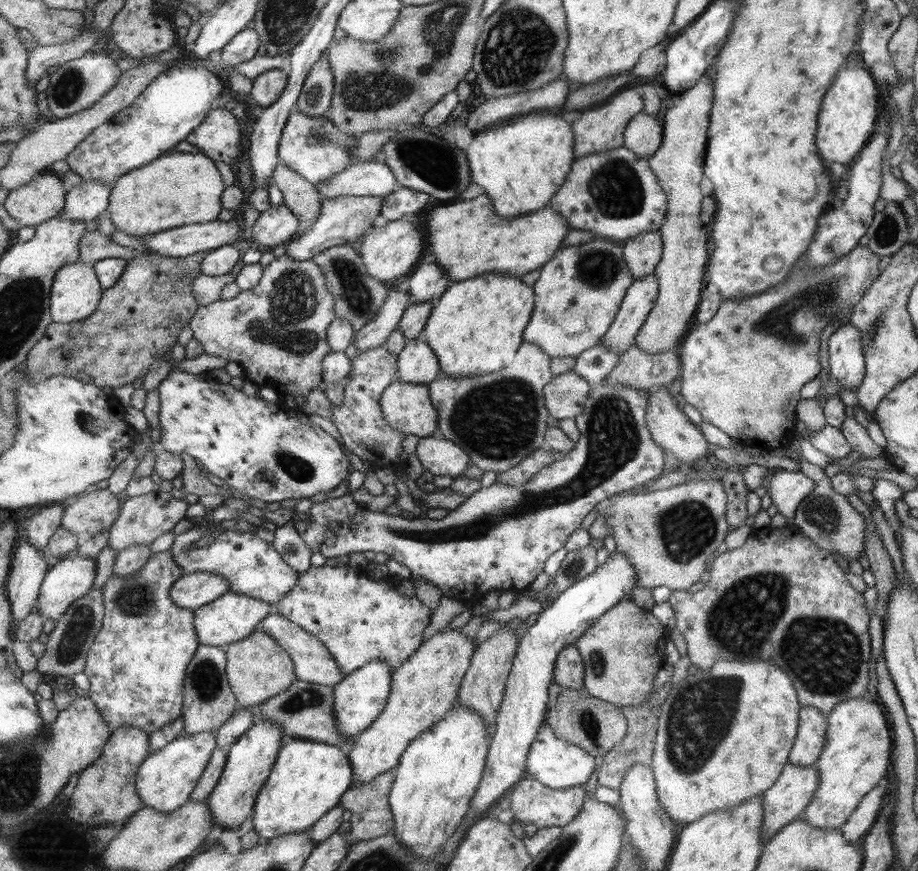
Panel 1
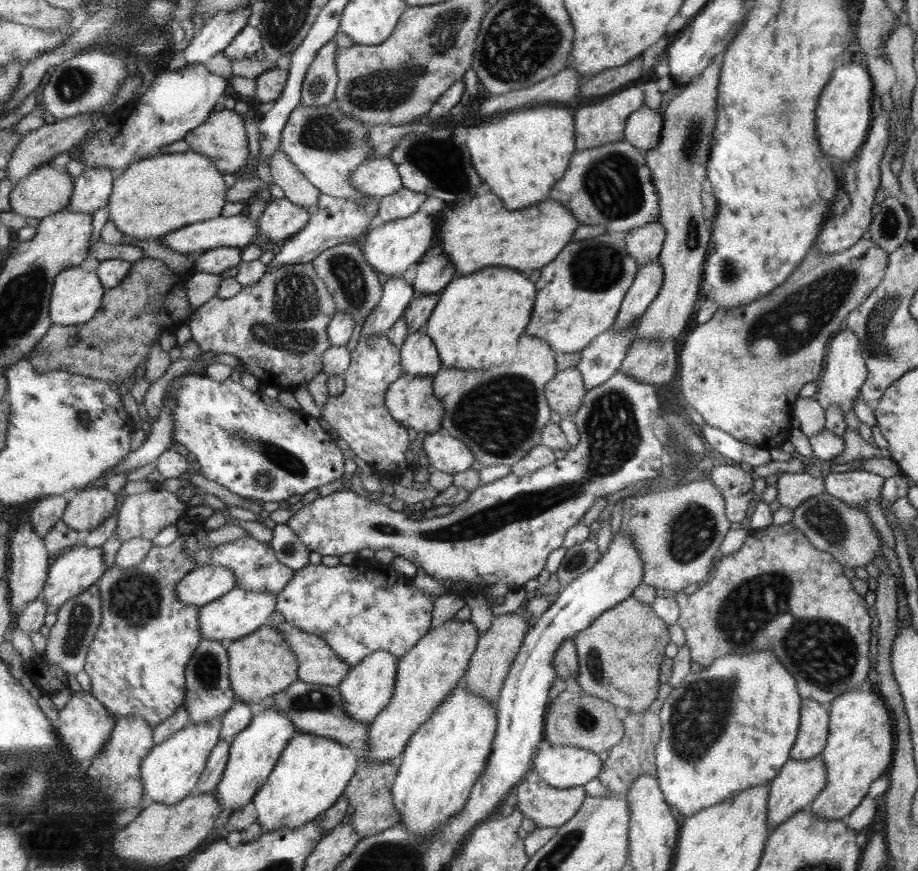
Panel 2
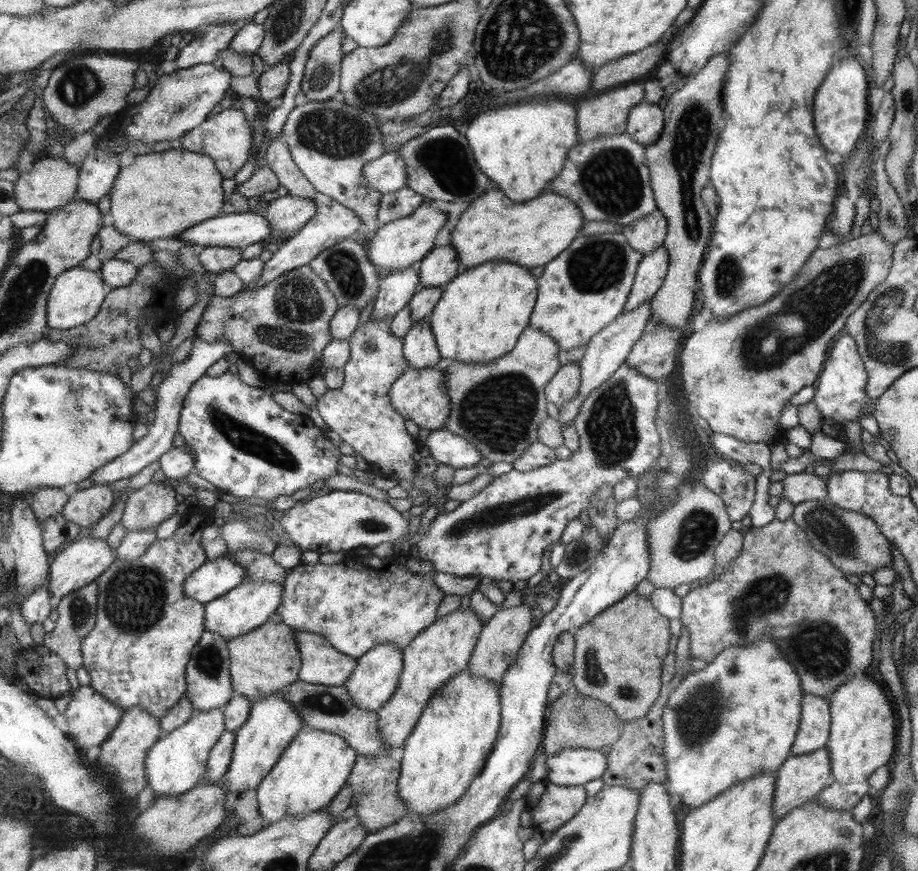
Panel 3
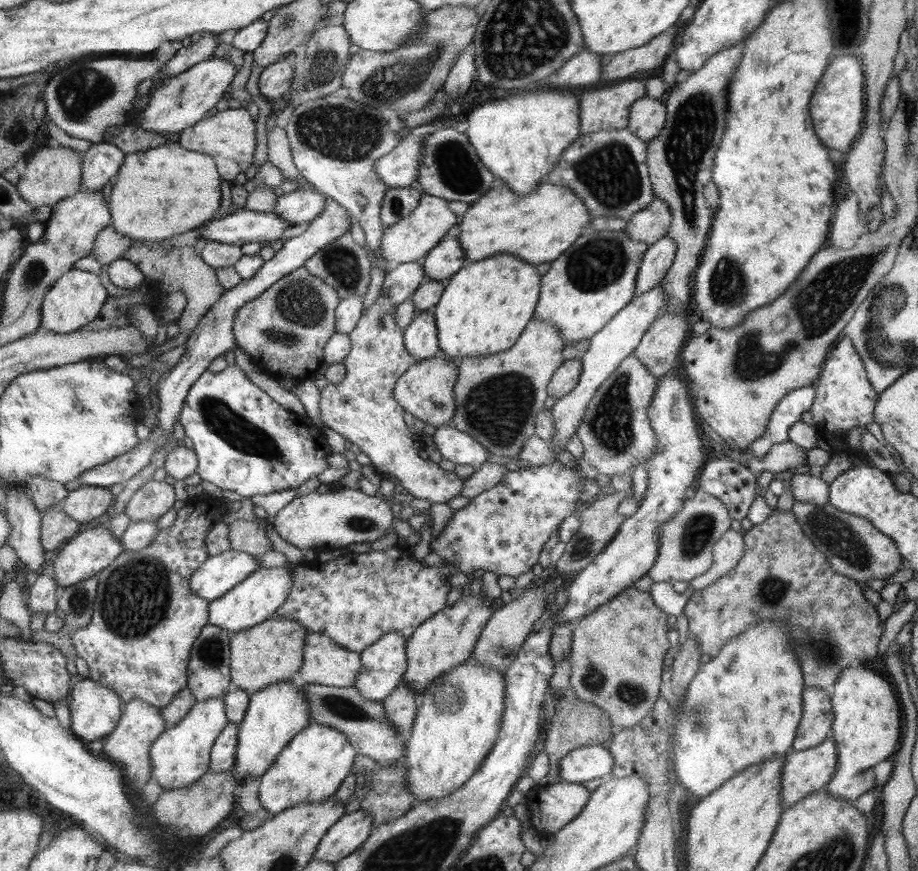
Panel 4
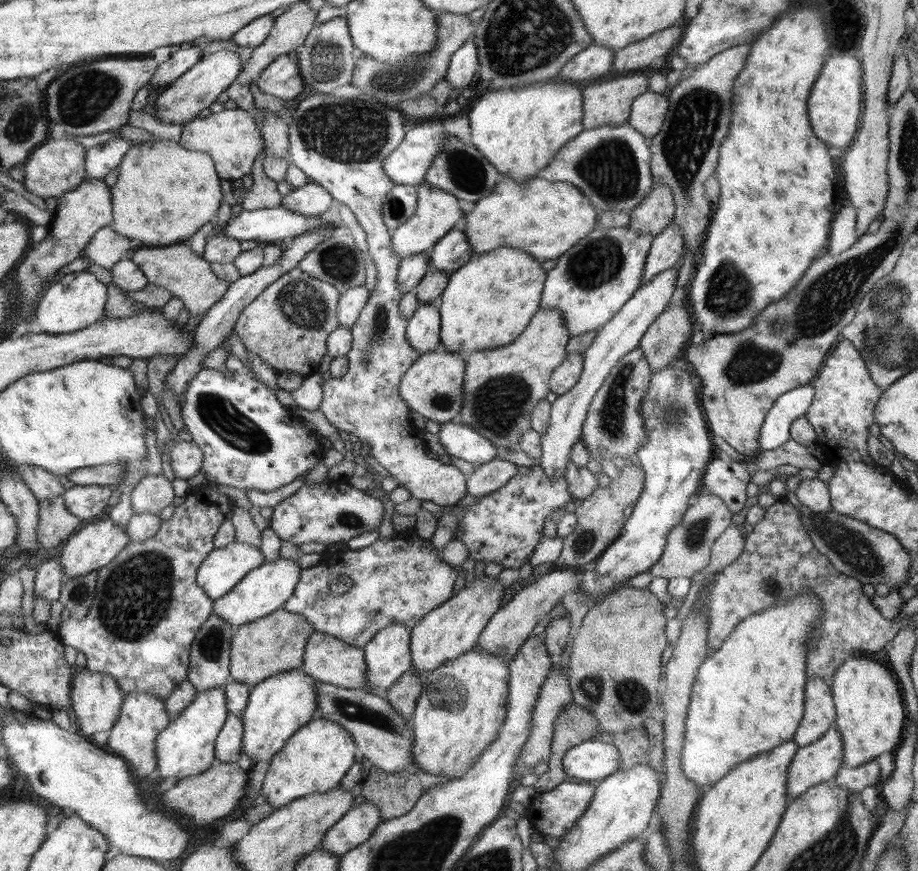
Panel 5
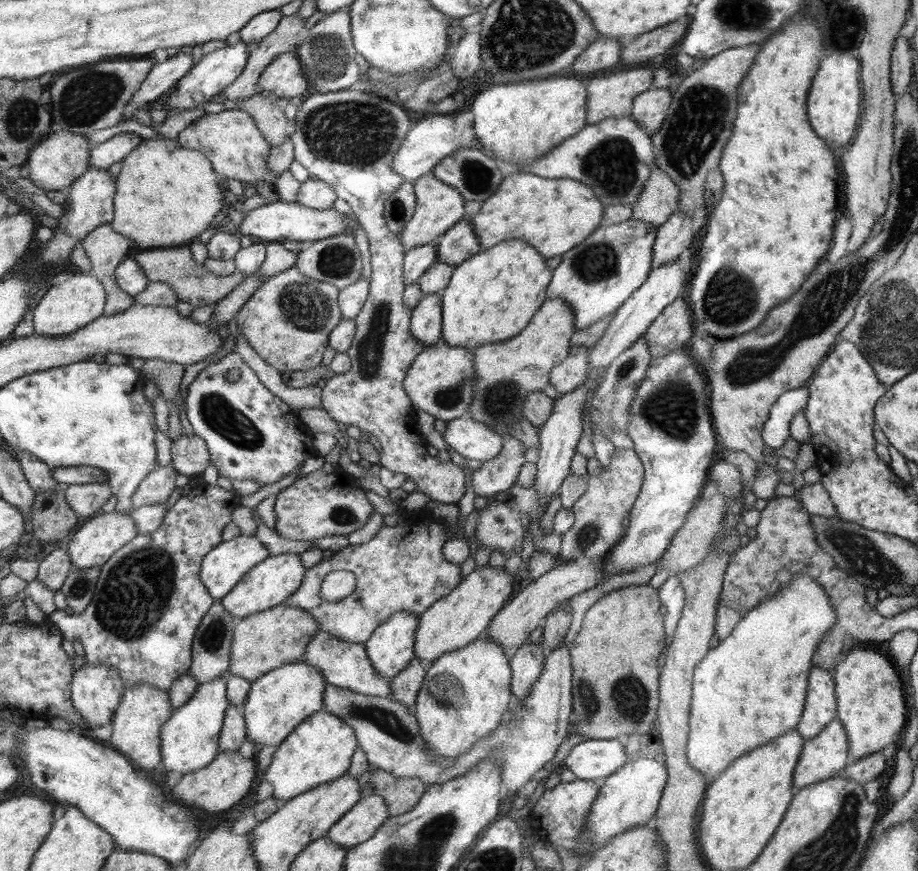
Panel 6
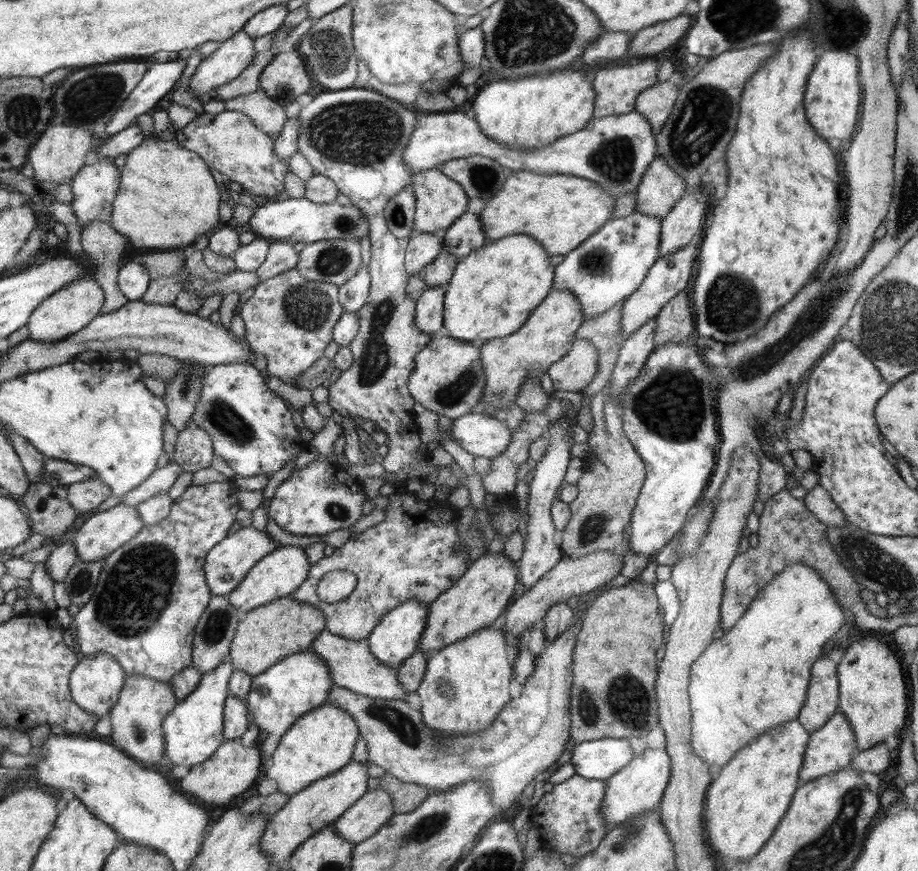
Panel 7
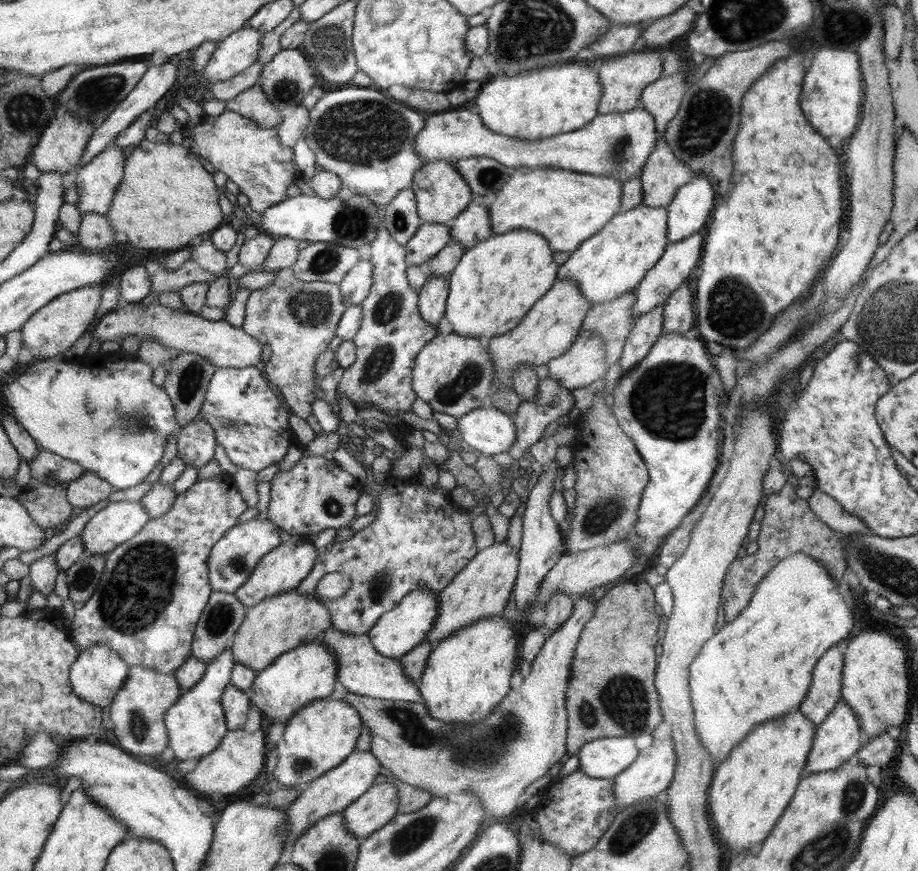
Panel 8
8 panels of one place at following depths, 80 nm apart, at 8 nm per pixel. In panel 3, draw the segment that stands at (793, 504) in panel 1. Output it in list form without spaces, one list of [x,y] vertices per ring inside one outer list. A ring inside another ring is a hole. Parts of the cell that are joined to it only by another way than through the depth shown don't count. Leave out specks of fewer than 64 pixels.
[[[787,474],[781,481],[781,498],[788,498],[794,505],[809,500],[824,500],[827,497],[827,482],[815,474]]]

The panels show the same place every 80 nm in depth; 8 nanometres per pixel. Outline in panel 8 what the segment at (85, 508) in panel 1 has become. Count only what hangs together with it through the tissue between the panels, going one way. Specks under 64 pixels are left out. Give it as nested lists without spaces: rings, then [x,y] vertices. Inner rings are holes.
[[[85,471],[76,480],[68,483],[67,501],[74,507],[85,509],[108,498],[113,486],[96,474]]]

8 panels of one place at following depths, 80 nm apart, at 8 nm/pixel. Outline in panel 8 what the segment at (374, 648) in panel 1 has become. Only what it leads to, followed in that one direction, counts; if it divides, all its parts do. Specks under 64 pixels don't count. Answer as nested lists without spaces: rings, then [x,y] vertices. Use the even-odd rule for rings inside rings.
[[[390,475],[386,483],[378,487],[378,517],[370,525],[354,533],[349,540],[333,542],[330,551],[321,552],[308,576],[296,588],[300,594],[315,596],[315,588],[325,574],[339,572],[350,578],[351,585],[344,596],[338,600],[322,601],[330,612],[332,627],[346,634],[367,633],[382,614],[393,610],[416,588],[427,588],[431,592],[439,593],[478,554],[470,522],[472,518],[468,515],[469,509],[453,502],[450,492],[441,491],[438,482],[432,487],[426,487],[420,481],[420,476],[418,483],[415,483],[415,476],[402,478]]]

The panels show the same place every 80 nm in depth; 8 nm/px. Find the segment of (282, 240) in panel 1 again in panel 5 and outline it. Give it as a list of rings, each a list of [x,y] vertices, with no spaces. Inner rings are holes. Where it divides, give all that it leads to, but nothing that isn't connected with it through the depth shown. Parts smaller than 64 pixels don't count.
[[[308,182],[282,198],[281,206],[302,216],[322,216],[334,197],[319,184]]]

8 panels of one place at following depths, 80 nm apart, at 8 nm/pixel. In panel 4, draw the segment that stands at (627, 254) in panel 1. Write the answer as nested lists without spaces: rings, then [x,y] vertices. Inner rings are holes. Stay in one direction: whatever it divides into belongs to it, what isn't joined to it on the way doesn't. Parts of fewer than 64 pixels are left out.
[[[657,196],[638,213],[632,215],[623,231],[633,240],[649,247],[653,242],[667,236],[672,220],[669,206]]]

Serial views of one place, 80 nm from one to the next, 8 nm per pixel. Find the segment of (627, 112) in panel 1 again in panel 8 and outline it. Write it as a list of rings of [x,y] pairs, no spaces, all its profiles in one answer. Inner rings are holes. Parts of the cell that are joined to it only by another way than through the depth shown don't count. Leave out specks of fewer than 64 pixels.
[[[658,50],[631,51],[604,61],[597,73],[602,85],[599,114],[622,113],[639,106],[642,91],[661,77],[662,69],[662,57]]]

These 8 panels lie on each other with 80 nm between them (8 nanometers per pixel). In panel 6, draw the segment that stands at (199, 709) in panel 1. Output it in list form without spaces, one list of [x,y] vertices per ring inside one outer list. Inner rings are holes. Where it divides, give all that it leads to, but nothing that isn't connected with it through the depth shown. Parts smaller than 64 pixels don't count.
[[[214,599],[210,610],[208,610],[208,613],[202,618],[202,622],[198,625],[193,643],[191,644],[192,662],[188,673],[195,676],[199,684],[220,678],[229,670],[231,642],[236,621],[237,619],[232,617],[228,611],[224,609],[221,599]]]

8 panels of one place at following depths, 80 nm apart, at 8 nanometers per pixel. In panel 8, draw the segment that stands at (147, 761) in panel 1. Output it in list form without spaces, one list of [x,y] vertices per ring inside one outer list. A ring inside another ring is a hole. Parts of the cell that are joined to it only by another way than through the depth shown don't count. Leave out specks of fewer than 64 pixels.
[[[231,645],[227,646],[208,666],[202,678],[179,696],[165,714],[165,725],[168,733],[168,745],[178,760],[192,760],[210,754],[229,731],[226,726],[225,714],[221,705],[222,694],[231,682],[234,668],[234,655]]]

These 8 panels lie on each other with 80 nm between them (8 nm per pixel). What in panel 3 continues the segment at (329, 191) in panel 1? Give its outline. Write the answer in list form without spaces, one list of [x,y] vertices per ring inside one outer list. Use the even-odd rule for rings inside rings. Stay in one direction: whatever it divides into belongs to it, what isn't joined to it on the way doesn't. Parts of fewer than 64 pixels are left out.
[[[399,149],[384,153],[363,166],[363,179],[369,188],[388,194],[407,186],[405,162]]]

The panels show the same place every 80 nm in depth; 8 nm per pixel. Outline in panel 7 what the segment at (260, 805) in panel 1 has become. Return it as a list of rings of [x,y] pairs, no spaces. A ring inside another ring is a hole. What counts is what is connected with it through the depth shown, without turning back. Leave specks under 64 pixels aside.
[[[325,703],[303,714],[281,736],[273,752],[272,764],[266,771],[267,778],[276,780],[278,790],[284,794],[296,794],[316,780],[326,778],[351,761],[355,744],[360,737],[358,725],[345,710],[339,706]]]

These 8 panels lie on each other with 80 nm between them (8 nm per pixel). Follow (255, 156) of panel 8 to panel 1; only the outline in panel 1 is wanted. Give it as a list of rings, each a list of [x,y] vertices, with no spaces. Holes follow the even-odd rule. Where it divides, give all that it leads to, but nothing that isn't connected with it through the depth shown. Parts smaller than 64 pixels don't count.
[[[225,108],[210,109],[203,122],[188,134],[186,142],[197,146],[213,161],[237,164],[247,141],[241,136],[238,120]]]

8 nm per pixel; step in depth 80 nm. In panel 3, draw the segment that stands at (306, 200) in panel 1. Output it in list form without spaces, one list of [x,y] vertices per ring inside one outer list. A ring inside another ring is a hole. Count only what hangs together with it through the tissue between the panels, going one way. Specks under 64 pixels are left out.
[[[281,135],[271,139],[267,148],[266,162],[278,177],[279,186],[284,186],[288,190],[288,195],[302,198],[315,197],[317,190],[293,161],[288,145],[283,141]]]

